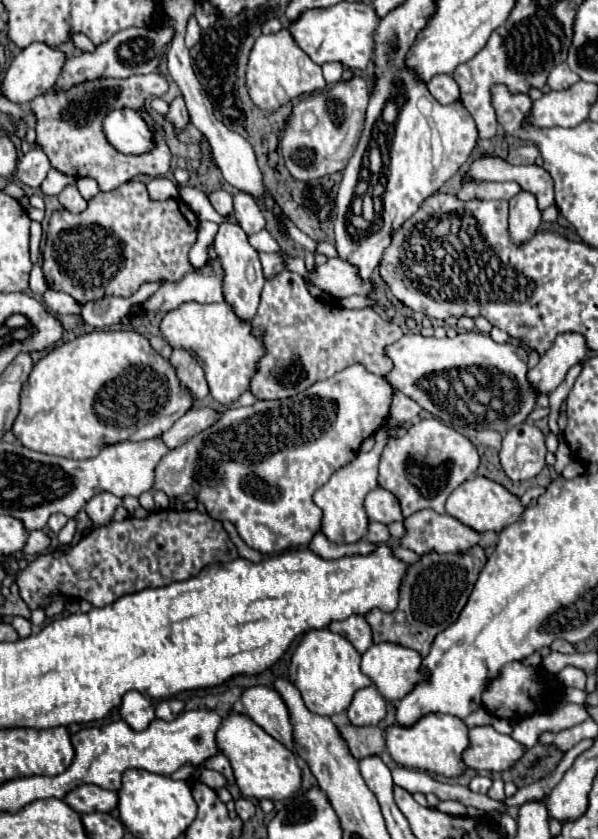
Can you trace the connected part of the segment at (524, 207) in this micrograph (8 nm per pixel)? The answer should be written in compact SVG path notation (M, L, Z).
M518 192L510 200L510 236L516 244L530 240L542 222L536 196L530 192Z

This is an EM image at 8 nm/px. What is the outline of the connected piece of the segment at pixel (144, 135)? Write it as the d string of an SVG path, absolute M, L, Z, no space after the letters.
M132 108L112 110L102 120L106 140L126 156L140 156L154 148L154 132Z

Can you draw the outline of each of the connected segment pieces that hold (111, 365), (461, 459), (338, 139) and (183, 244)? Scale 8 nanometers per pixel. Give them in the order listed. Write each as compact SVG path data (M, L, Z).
M118 330L118 332L90 332L78 336L76 340L64 342L42 356L26 384L22 384L20 412L14 420L14 436L30 450L84 460L96 456L102 446L118 444L128 440L140 426L152 422L154 418L180 418L192 406L192 398L184 386L178 384L174 368L154 352L150 342L138 332Z
M426 418L412 424L404 436L390 438L386 442L380 456L378 484L398 498L404 516L410 516L424 508L432 508L442 514L446 498L464 480L472 478L478 462L480 456L468 438L436 418Z
M354 76L348 82L342 80L336 86L326 86L322 92L316 92L294 106L282 136L282 156L288 172L296 180L308 182L344 170L362 134L368 96L368 82Z
M128 180L112 192L100 192L80 214L58 210L50 216L42 264L44 278L52 290L66 292L80 304L106 296L128 298L146 282L178 282L182 276L194 272L188 252L196 242L196 228L196 214L180 198L154 202L144 182Z

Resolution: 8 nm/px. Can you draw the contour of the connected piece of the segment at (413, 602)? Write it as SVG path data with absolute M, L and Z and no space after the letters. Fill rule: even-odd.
M472 546L460 554L438 554L438 552L422 554L418 562L408 566L406 576L402 578L398 608L392 614L382 612L378 608L364 614L364 618L372 628L374 642L376 644L394 642L400 646L414 648L422 656L426 656L430 652L434 636L446 630L450 624L454 624L454 620L466 606L466 600L484 564L486 564L486 552L482 546ZM396 616L404 616L404 620L396 622Z

